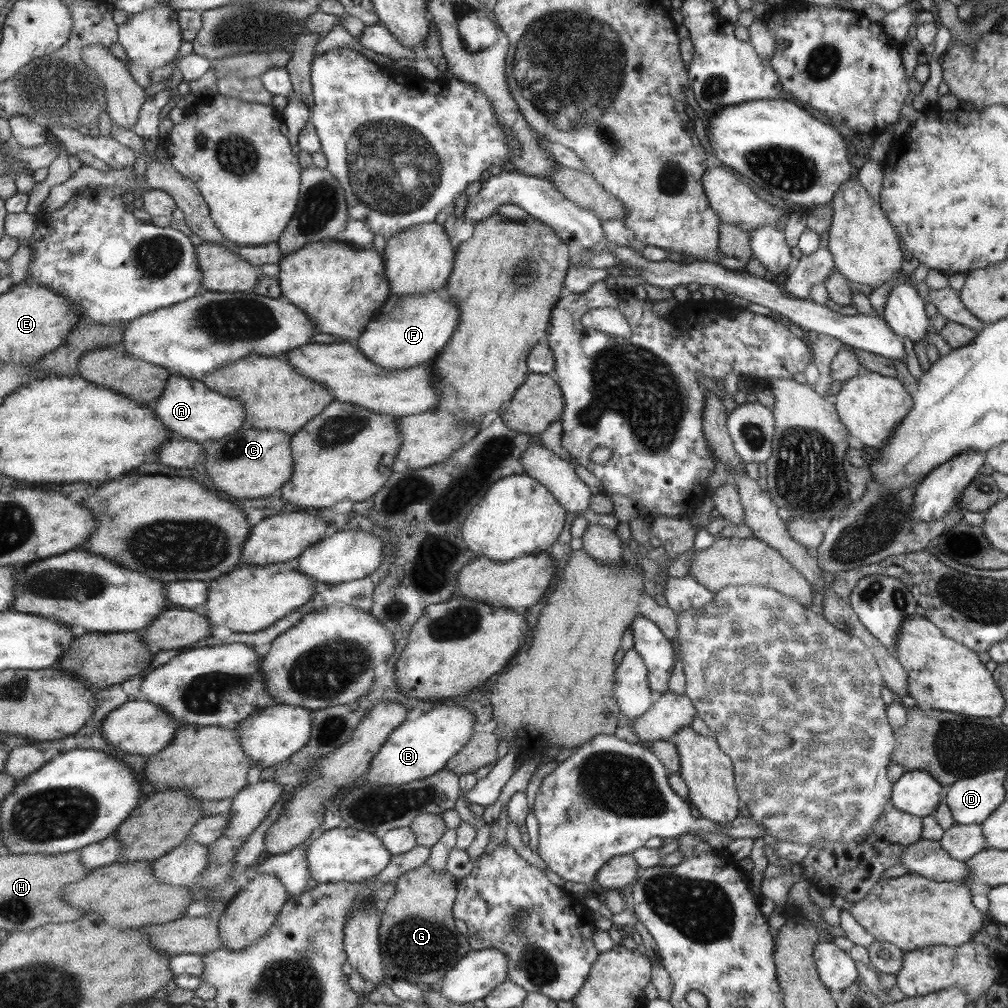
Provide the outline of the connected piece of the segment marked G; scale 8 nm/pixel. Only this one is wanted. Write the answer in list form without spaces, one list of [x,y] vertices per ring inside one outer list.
[[[427,864],[397,878],[394,896],[380,910],[381,926],[378,928],[383,972],[387,970],[392,981],[409,978],[405,982],[414,985],[439,982],[449,966],[454,966],[469,952],[467,938],[449,926],[449,910],[458,892],[455,880],[446,870],[441,875],[433,873]]]

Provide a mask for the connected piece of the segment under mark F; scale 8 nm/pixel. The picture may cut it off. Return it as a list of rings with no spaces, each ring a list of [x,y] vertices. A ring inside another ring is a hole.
[[[446,287],[439,291],[423,291],[411,295],[397,294],[397,297],[389,297],[354,344],[367,359],[371,360],[371,363],[383,369],[406,369],[428,365],[446,346],[459,320],[457,305],[449,300]]]

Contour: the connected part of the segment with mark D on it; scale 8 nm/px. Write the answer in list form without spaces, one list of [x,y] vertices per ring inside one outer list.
[[[1003,767],[950,784],[943,799],[951,811],[953,824],[981,824],[987,819],[1006,800],[1005,780]]]

